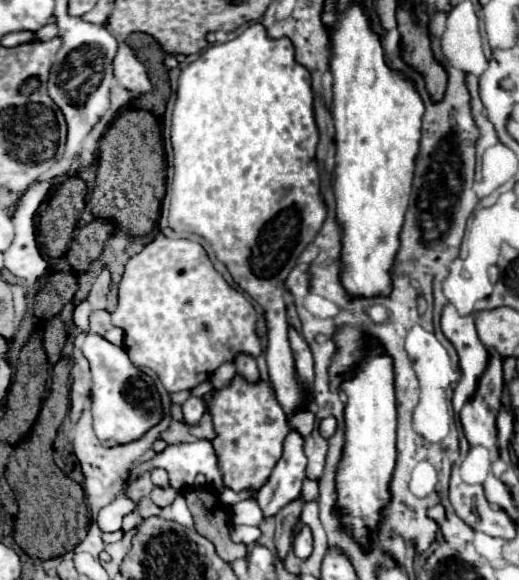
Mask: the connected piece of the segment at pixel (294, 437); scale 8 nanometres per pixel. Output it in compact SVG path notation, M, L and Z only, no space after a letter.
M291 428L283 442L283 454L279 462L275 464L269 480L257 492L257 502L265 518L275 516L283 506L299 498L305 466L305 438L295 428Z

